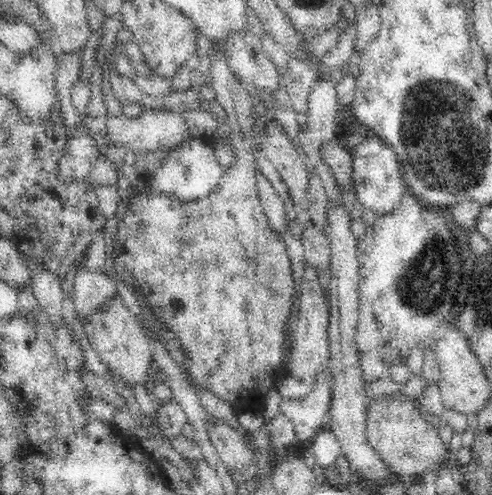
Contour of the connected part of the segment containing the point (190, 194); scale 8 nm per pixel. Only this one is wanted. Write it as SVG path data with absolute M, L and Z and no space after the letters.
M195 137L183 146L169 152L169 156L160 162L158 169L152 174L151 186L173 195L182 202L197 201L215 191L224 173L224 168L215 158L214 148L208 138Z

